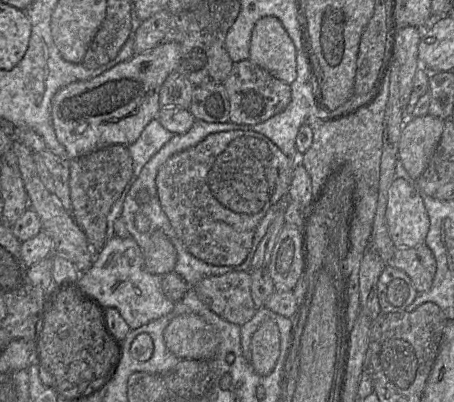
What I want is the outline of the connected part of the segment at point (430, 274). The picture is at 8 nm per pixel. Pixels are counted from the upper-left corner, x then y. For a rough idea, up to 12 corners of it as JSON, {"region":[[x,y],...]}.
{"region":[[425,244],[396,248],[387,265],[418,293],[430,289],[436,260]]}

